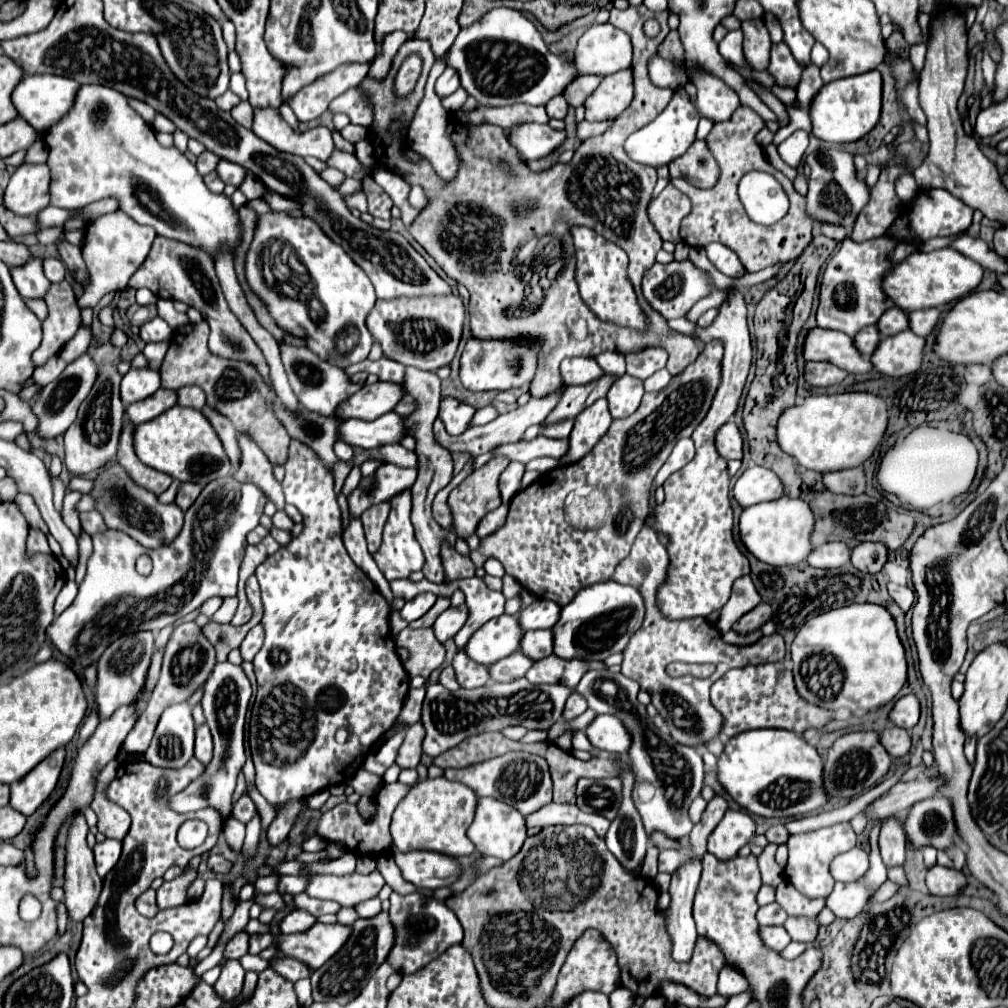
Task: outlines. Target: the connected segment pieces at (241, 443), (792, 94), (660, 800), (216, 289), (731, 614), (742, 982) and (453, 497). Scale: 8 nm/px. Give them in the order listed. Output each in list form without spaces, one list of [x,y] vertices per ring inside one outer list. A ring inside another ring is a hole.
[[[238,433],[238,447],[240,447],[240,465],[236,473],[230,473],[240,483],[254,483],[258,485],[268,499],[276,503],[278,509],[284,509],[284,493],[280,483],[272,475],[272,463],[264,455],[264,451],[256,445],[256,441],[248,433]]]
[[[774,85],[771,88],[772,93],[782,101],[786,106],[795,106],[796,101],[796,90],[790,89],[788,87],[780,87],[778,85]]]
[[[608,669],[588,671],[574,689],[574,693],[582,695],[588,701],[588,707],[596,713],[618,715],[624,723],[628,723],[632,733],[632,749],[628,755],[632,769],[636,769],[636,789],[632,791],[632,799],[640,809],[646,833],[660,829],[672,839],[682,839],[688,837],[692,829],[692,821],[688,819],[688,805],[694,797],[700,795],[704,783],[704,763],[696,749],[676,745],[670,735],[662,733],[652,723],[652,719],[646,715],[646,707],[636,701],[638,691],[640,687],[636,681],[626,679],[622,673],[614,675]]]
[[[158,235],[154,239],[154,245],[152,245],[144,265],[140,265],[140,269],[130,277],[128,287],[132,287],[132,289],[146,287],[156,297],[176,299],[176,301],[182,301],[182,303],[198,309],[210,325],[210,343],[208,345],[210,345],[212,353],[218,353],[220,357],[252,361],[262,371],[264,379],[268,381],[270,369],[266,365],[266,359],[264,359],[262,351],[258,349],[258,345],[254,343],[254,339],[248,335],[248,331],[242,327],[242,323],[230,311],[230,307],[222,295],[216,271],[214,271],[214,259],[206,249]]]
[[[750,575],[738,577],[732,585],[732,595],[730,595],[728,603],[720,609],[720,619],[718,619],[716,627],[722,633],[726,633],[728,629],[732,629],[732,625],[738,617],[742,617],[744,613],[754,609],[758,603],[760,603],[760,595],[754,589],[754,583],[752,583]]]
[[[724,963],[722,971],[720,971],[720,977],[718,977],[718,993],[726,995],[726,997],[732,997],[732,995],[738,995],[746,989],[748,989],[746,975],[740,969],[736,969],[734,965]]]
[[[504,457],[500,459],[490,459],[484,467],[476,469],[474,473],[470,473],[458,487],[454,487],[450,491],[448,497],[448,507],[452,511],[452,523],[454,523],[454,531],[460,539],[468,539],[470,535],[476,533],[476,527],[480,523],[480,519],[494,511],[496,507],[500,507],[500,491],[498,491],[498,475],[502,473],[502,469],[508,465],[510,461],[504,461]]]

